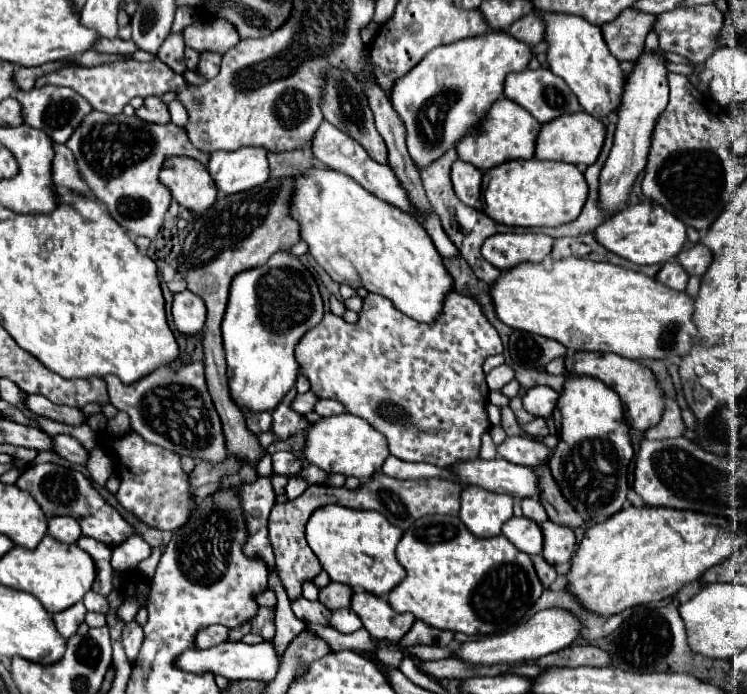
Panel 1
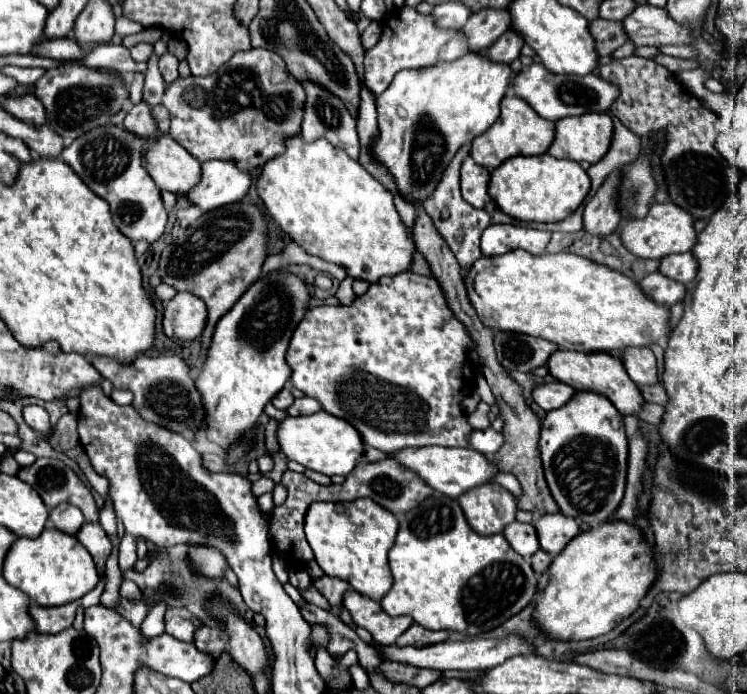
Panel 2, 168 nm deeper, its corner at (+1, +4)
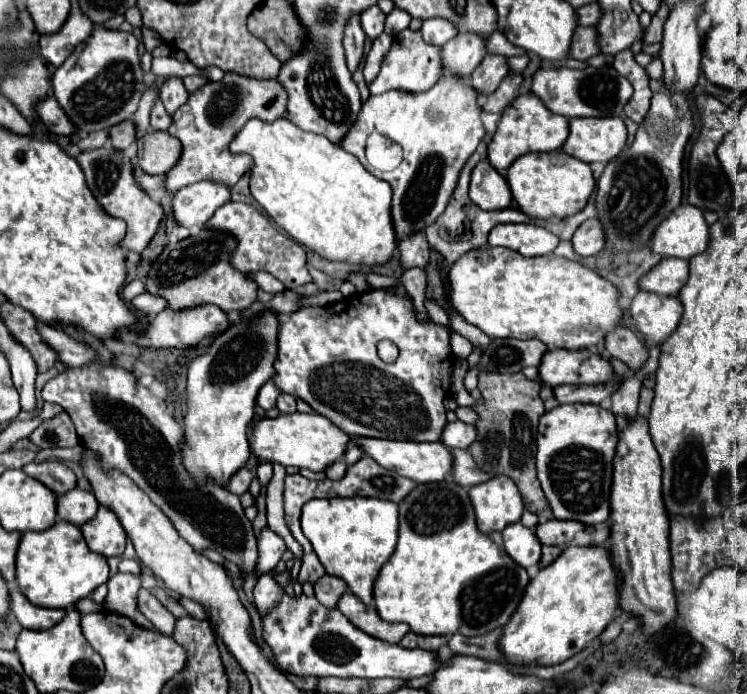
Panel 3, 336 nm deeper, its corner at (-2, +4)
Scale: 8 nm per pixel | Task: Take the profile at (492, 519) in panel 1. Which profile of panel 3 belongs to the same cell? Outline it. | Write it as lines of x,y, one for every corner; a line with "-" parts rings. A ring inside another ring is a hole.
498,475
486,483
474,485
468,489
472,499
478,529
482,533
502,531
506,525
520,521
524,503
516,483
506,477

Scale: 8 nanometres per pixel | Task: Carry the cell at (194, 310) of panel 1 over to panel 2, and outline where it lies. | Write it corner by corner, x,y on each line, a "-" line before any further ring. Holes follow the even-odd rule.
177,293
163,315
163,331
169,339
193,341
201,335
207,321
205,303
191,293

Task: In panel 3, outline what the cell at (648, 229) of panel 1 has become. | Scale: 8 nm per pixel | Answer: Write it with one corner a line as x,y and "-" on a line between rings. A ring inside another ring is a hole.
680,205
670,217
660,223
650,239
650,249
662,257
690,259
706,251
710,231
704,215
694,205

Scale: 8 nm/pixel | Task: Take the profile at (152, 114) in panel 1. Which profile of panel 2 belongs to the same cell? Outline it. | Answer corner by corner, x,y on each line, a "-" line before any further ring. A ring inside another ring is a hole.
141,101
129,109
123,125
127,131
141,135
141,137
153,137
157,133
155,119
151,119
151,107
145,101

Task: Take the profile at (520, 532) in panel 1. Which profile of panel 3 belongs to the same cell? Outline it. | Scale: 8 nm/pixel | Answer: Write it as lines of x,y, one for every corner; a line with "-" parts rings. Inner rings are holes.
514,523
502,531
502,537
504,537
506,553
520,567
530,569
530,567
538,565
542,545
538,543
538,537
534,535
532,529
524,527
522,523

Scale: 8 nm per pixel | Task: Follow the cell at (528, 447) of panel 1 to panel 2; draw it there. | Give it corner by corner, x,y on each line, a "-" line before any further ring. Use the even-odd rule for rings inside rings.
493,427
471,433
471,447
485,455
495,455
495,451
499,451
501,445
503,445
503,433
495,431

